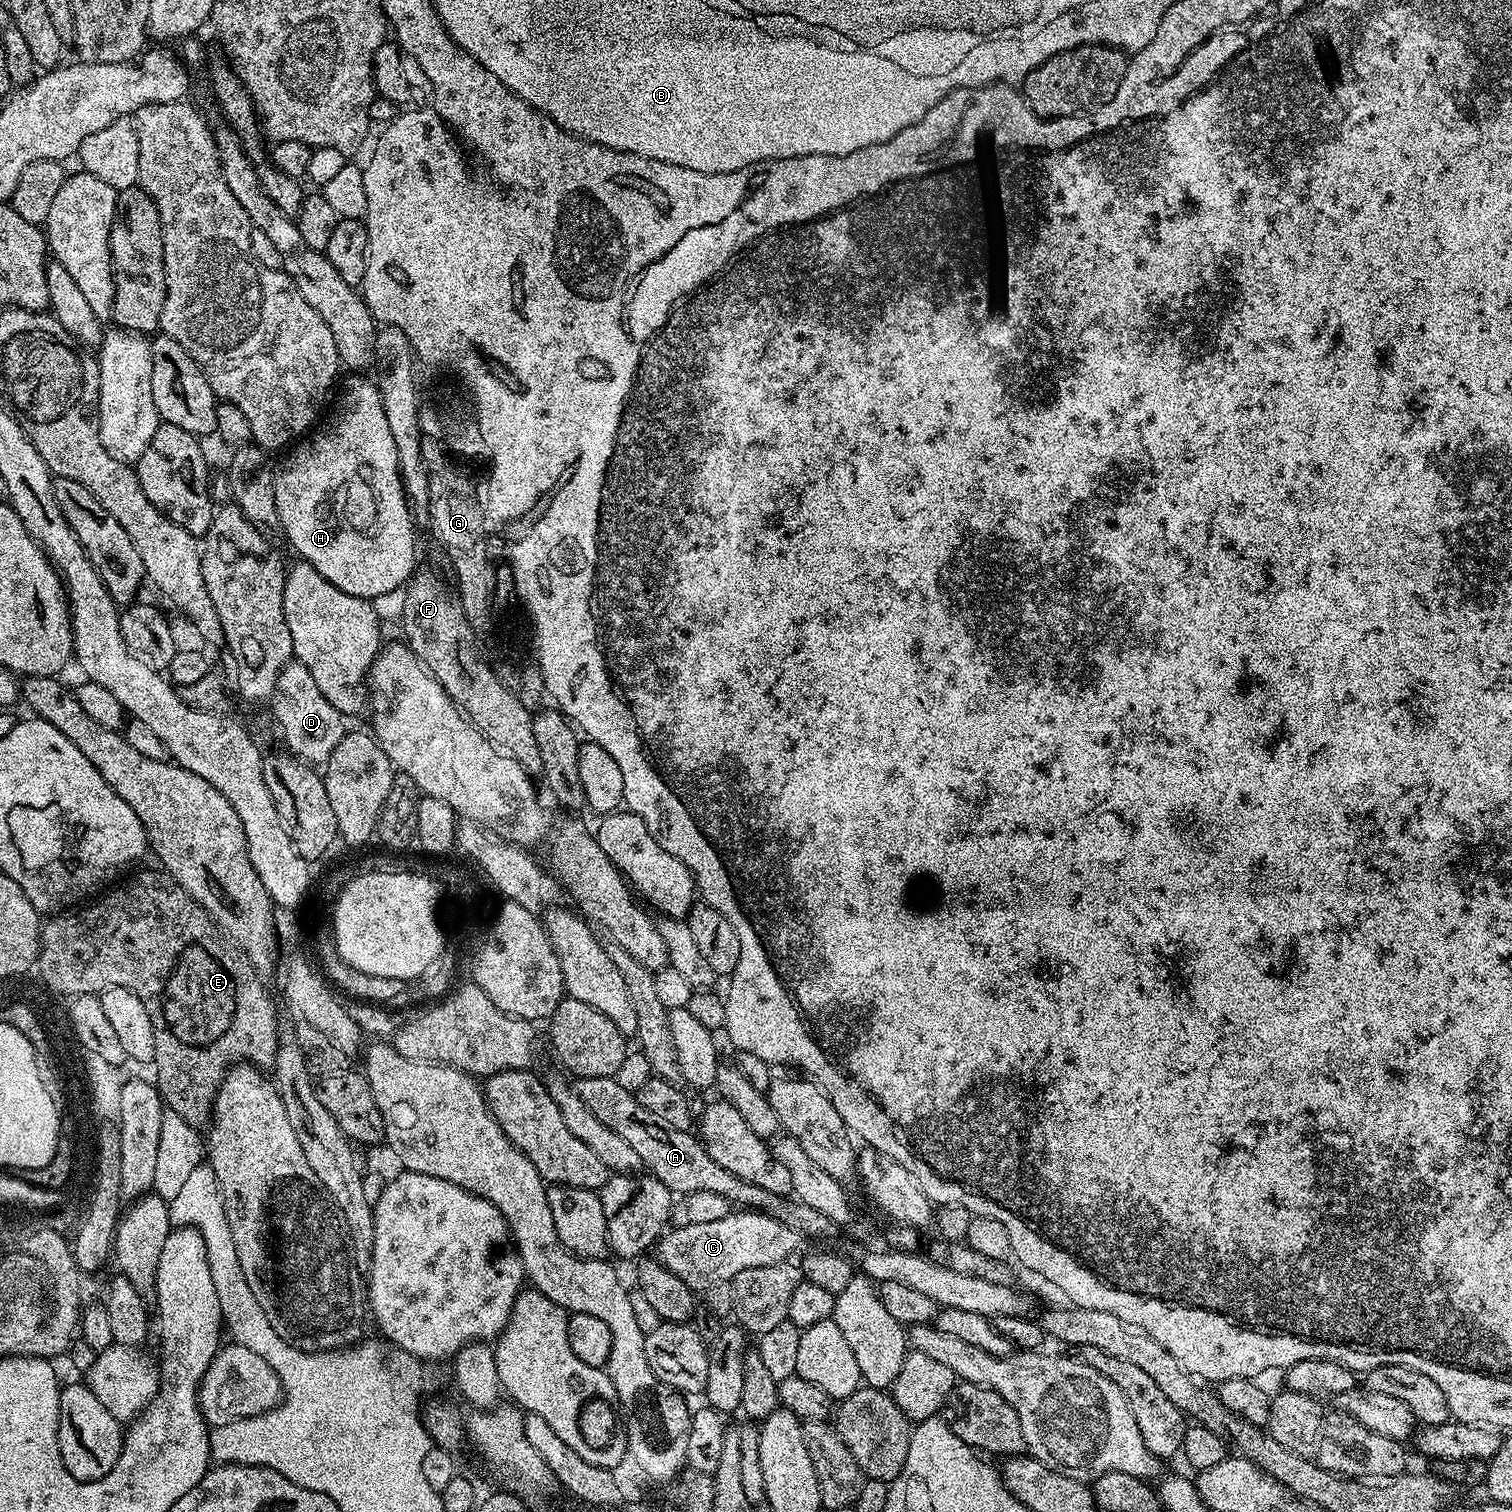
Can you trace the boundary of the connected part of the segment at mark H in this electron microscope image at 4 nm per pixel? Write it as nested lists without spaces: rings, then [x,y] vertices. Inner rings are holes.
[[[367,375],[349,376],[352,377],[344,384],[344,393],[328,428],[305,435],[287,453],[284,465],[275,469],[274,502],[278,506],[279,531],[284,532],[289,546],[300,555],[297,557],[314,566],[314,570],[318,570],[326,582],[338,586],[338,590],[373,601],[380,594],[404,588],[417,571],[416,528],[412,525],[414,517],[400,481],[398,450],[390,434],[390,422],[386,422],[380,389],[364,377]]]

